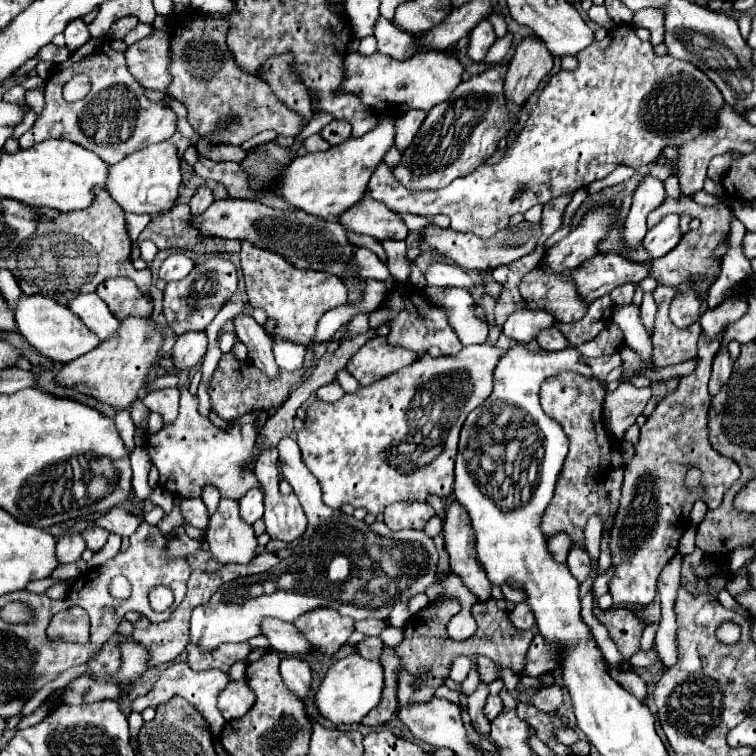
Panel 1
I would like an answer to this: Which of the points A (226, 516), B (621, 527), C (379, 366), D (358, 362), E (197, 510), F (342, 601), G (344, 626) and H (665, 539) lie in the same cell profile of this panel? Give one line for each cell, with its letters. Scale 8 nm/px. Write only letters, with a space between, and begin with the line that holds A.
A
B H
C D
E
F
G

